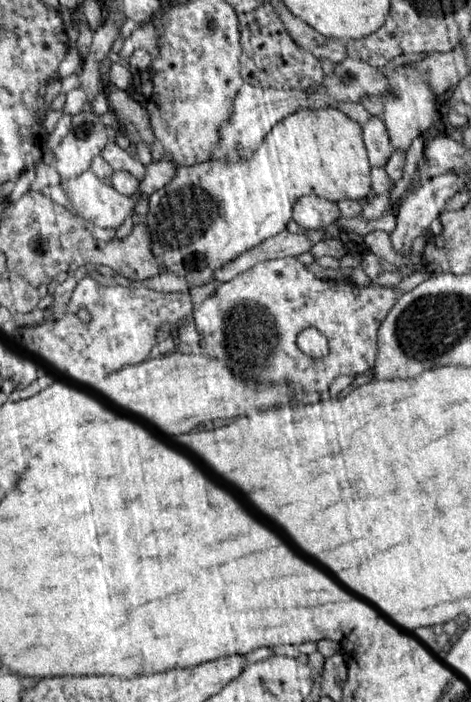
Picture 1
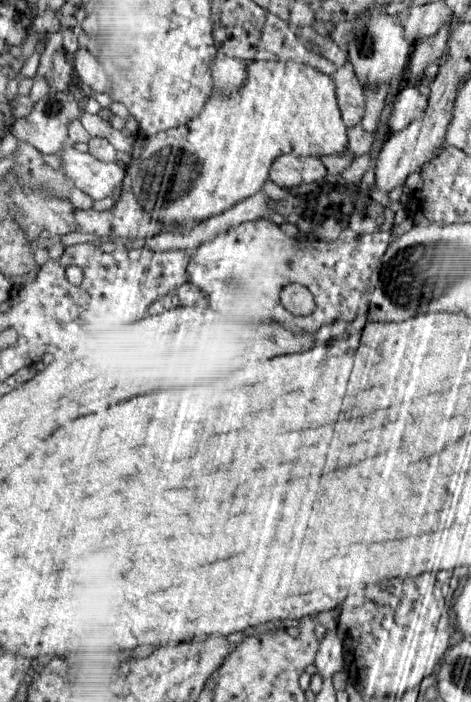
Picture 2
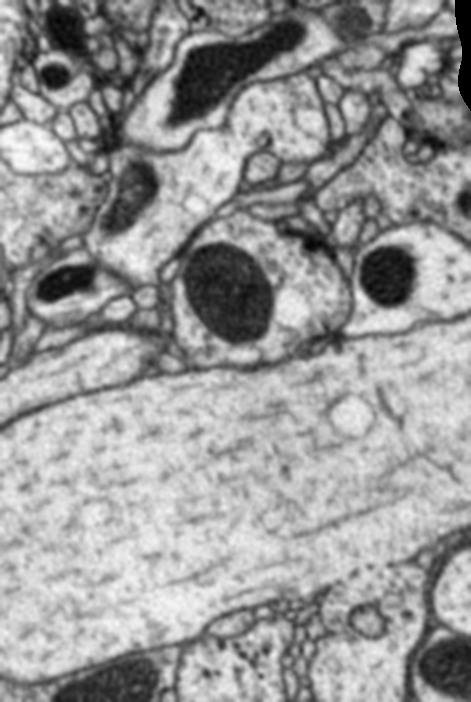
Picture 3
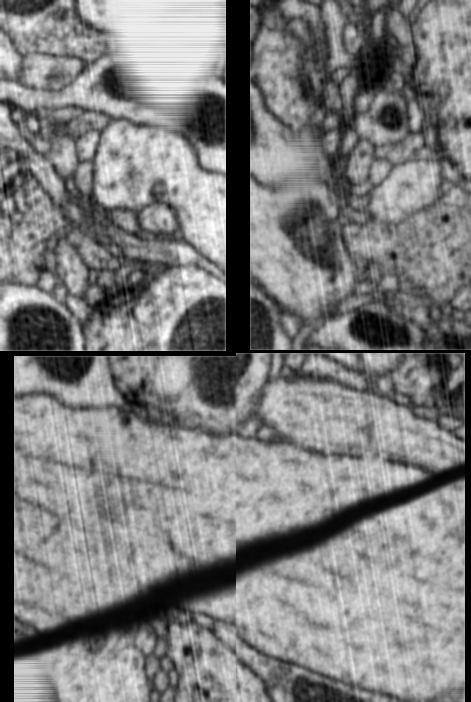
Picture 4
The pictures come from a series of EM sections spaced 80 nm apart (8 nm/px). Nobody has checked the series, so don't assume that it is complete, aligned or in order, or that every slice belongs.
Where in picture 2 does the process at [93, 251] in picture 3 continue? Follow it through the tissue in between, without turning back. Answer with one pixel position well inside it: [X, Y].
[193, 173]

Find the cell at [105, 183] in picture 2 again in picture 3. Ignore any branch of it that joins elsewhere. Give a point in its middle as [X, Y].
[29, 149]

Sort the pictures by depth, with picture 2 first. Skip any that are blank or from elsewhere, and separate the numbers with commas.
2, 1, 4, 3

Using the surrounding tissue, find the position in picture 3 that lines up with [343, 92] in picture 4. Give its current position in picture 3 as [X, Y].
[98, 54]

